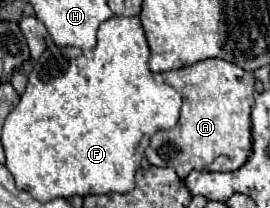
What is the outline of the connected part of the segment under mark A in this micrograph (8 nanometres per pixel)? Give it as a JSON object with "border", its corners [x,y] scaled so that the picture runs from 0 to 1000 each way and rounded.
{"border":[[[770,279],[600,356],[607,394],[674,452],[674,548],[637,625],[578,635],[541,712],[563,798],[630,798],[681,865],[704,817],[881,817],[933,731],[926,529],[941,510],[941,365],[889,317]]]}

